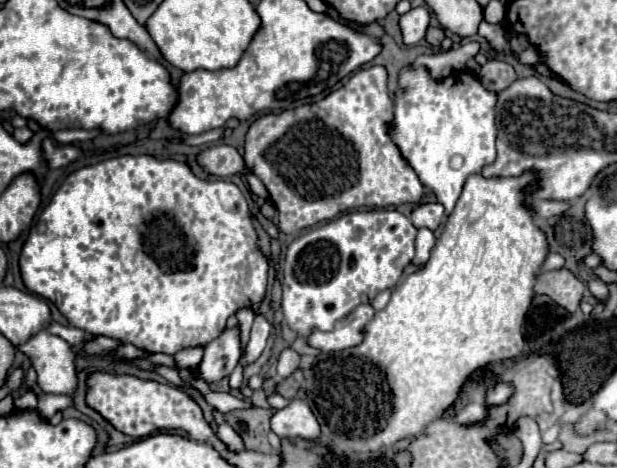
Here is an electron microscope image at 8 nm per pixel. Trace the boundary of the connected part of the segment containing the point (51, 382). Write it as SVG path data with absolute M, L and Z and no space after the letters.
M40 331L18 349L30 357L30 363L38 373L38 387L44 393L76 393L76 361L70 345L64 339L50 335L48 331Z

